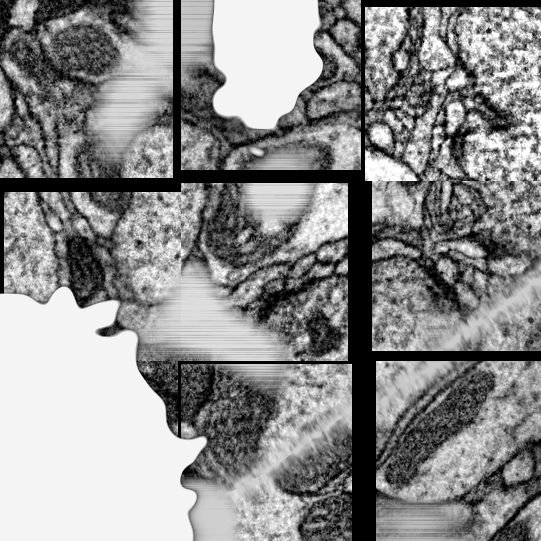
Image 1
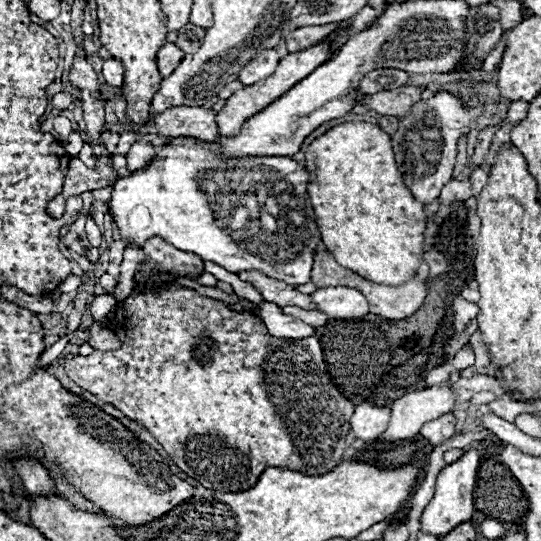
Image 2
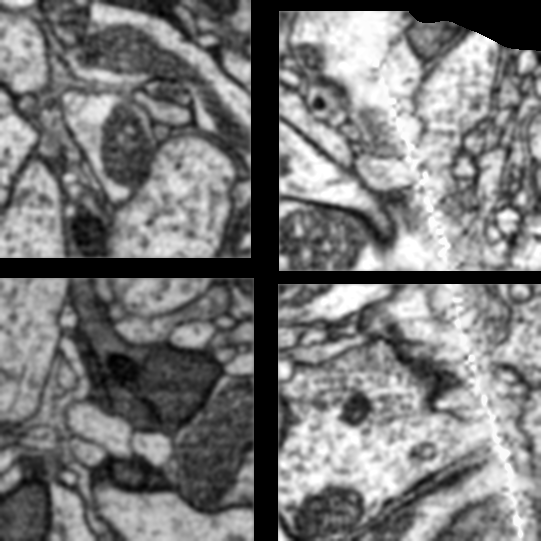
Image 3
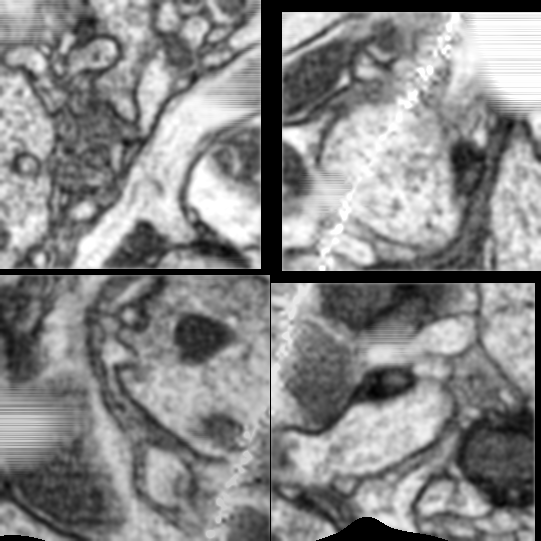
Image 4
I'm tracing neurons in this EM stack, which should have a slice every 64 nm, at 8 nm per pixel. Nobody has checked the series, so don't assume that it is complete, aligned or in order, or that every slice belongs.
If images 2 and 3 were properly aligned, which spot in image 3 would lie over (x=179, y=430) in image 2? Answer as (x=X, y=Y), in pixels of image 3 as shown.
(x=371, y=484)

